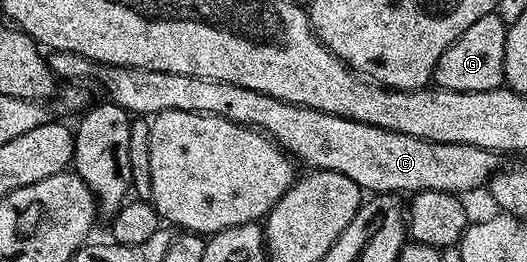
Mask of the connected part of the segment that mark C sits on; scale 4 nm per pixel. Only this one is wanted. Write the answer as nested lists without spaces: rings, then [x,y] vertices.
[[[57,51],[50,56],[51,70],[63,81],[87,81],[99,79],[107,90],[106,98],[129,112],[132,116],[154,117],[166,111],[184,111],[198,115],[225,117],[242,127],[253,127],[262,131],[269,139],[274,139],[292,160],[301,162],[307,169],[336,171],[345,173],[364,192],[390,195],[392,193],[414,193],[417,191],[448,191],[451,195],[466,196],[466,191],[475,191],[479,186],[490,184],[492,175],[500,170],[500,156],[489,149],[477,145],[457,145],[456,143],[434,143],[421,137],[381,129],[361,121],[346,119],[340,115],[330,115],[317,109],[293,105],[253,89],[241,89],[241,85],[229,85],[229,81],[213,81],[213,77],[193,77],[189,73],[169,73],[168,71],[146,71],[140,67],[112,67],[94,63],[92,59],[81,57],[72,51]]]

